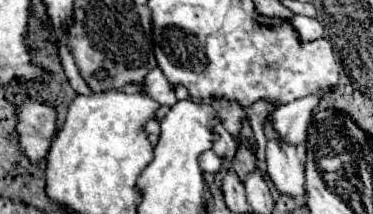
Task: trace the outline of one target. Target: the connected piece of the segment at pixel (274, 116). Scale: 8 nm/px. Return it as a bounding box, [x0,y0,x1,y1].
[268,88,332,146]

